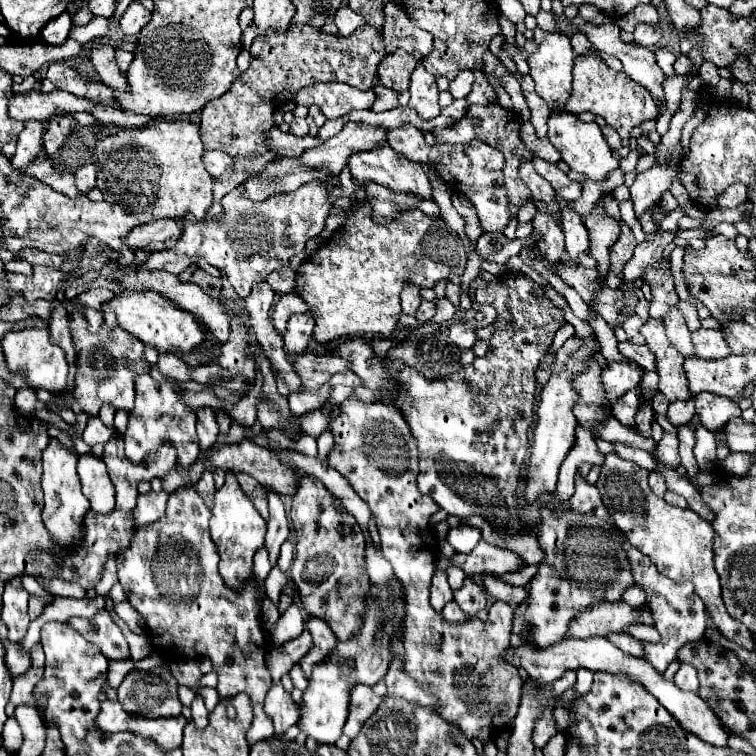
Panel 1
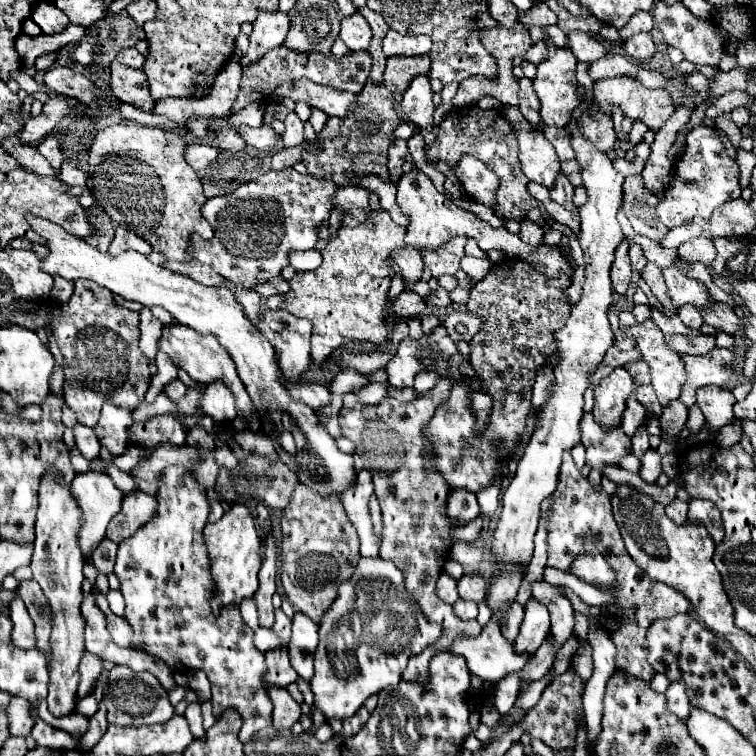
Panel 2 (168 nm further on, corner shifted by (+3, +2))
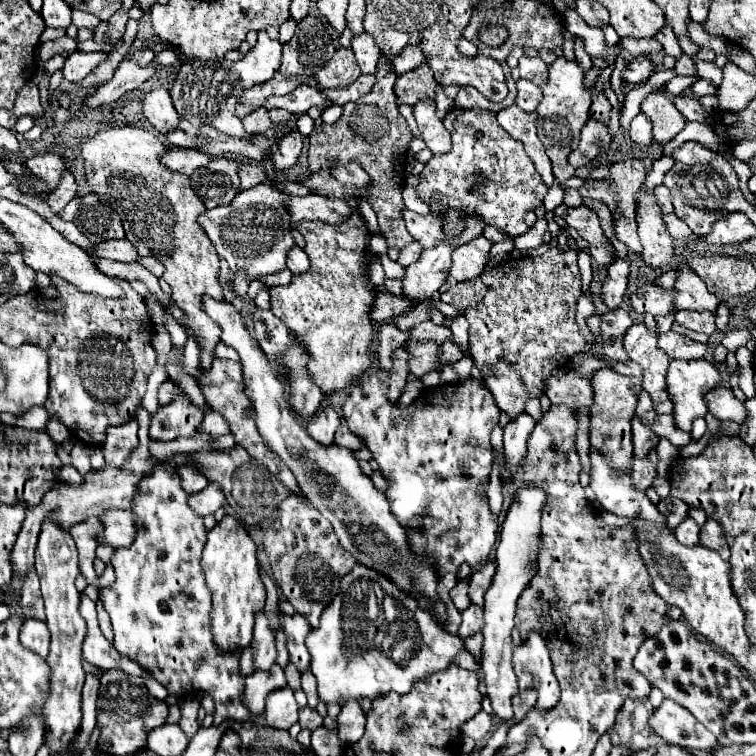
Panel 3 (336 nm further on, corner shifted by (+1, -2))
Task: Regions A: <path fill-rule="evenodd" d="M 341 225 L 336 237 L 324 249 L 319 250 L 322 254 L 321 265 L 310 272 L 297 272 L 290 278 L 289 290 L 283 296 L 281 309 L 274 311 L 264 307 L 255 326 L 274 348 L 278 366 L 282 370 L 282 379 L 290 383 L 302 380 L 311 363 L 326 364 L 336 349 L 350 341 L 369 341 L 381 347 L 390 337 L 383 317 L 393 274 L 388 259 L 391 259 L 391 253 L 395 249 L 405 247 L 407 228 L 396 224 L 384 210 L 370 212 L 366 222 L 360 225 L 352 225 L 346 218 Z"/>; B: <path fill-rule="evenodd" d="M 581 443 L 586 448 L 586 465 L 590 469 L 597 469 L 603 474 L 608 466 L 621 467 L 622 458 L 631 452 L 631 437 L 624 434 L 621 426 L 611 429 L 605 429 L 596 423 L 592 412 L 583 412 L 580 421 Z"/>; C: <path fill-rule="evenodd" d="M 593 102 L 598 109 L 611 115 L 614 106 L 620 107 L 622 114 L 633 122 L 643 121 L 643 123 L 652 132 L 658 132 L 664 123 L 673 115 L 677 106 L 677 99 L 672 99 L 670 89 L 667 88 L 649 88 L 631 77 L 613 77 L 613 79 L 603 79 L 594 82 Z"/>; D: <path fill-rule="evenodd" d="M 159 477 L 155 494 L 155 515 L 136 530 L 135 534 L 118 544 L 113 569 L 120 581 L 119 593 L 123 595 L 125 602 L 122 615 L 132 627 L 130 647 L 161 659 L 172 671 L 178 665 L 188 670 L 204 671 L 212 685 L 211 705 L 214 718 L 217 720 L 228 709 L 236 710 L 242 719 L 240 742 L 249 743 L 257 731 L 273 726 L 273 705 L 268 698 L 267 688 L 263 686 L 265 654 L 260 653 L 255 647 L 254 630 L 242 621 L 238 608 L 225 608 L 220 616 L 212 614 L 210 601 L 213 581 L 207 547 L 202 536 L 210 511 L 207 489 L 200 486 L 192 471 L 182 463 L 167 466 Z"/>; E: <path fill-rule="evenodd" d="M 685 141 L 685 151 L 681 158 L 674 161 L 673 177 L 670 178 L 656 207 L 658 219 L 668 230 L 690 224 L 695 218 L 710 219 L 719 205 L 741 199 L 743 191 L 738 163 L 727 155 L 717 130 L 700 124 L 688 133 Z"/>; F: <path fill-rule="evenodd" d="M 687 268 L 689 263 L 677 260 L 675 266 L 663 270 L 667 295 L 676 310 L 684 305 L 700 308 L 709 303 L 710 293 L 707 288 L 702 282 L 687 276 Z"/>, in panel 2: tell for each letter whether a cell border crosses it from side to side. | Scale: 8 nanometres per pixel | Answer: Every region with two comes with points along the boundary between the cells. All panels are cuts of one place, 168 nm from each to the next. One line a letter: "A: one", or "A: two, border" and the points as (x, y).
A: two, border (281, 309), (310, 321), (312, 362)
B: one
C: one
D: one
E: one
F: one

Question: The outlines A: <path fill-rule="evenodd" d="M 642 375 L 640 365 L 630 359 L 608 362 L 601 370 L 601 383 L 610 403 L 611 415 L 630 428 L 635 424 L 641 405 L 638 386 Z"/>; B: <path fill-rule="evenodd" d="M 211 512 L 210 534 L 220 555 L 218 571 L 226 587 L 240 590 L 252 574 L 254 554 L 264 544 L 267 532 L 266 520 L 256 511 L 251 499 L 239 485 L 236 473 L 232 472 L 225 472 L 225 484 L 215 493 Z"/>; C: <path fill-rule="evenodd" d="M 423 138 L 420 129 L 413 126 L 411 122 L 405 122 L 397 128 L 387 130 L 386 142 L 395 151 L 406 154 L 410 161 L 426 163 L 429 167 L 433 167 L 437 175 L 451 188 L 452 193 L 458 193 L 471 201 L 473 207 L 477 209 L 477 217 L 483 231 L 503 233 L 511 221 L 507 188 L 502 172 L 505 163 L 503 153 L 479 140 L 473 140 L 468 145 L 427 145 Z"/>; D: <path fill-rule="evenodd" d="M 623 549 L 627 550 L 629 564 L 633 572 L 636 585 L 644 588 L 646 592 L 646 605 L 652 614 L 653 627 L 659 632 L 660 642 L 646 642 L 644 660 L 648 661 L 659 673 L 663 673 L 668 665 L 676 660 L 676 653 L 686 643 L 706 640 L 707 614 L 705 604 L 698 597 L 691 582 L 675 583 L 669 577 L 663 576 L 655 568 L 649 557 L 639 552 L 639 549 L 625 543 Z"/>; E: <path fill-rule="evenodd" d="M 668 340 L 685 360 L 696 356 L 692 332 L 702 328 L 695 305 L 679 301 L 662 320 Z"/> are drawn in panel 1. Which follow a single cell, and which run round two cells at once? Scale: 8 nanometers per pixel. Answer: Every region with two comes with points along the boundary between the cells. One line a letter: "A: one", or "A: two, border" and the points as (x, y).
A: two, border (637, 388), (634, 387), (627, 390), (610, 404)
B: one
C: one
D: one
E: two, border (675, 306), (678, 308), (684, 323), (691, 332)

